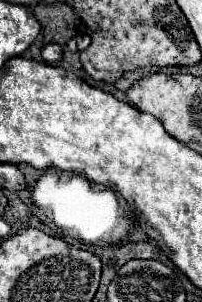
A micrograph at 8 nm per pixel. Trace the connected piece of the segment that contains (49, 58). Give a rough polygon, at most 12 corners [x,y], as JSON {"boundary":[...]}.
{"boundary":[[47,44],[41,58],[47,64],[59,64],[63,50],[59,44]]}

